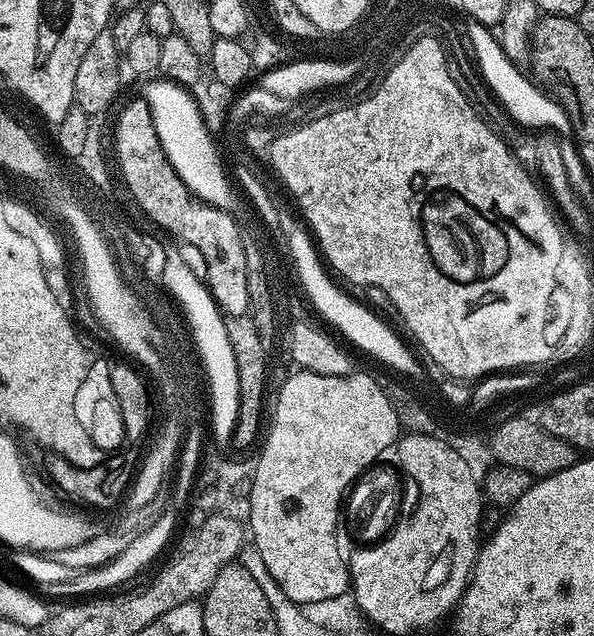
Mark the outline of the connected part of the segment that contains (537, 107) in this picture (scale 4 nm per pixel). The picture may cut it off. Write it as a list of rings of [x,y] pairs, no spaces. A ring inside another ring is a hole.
[[[476,22],[470,23],[469,40],[472,55],[475,57],[475,63],[481,69],[481,77],[487,82],[487,86],[496,96],[500,104],[503,105],[509,117],[524,128],[534,130],[548,130],[562,142],[572,141],[574,139],[573,127],[569,121],[569,115],[565,113],[565,108],[548,91],[540,92],[531,81],[528,80],[526,73],[514,66],[508,60],[507,54],[501,49],[500,39],[493,36],[488,27]]]

